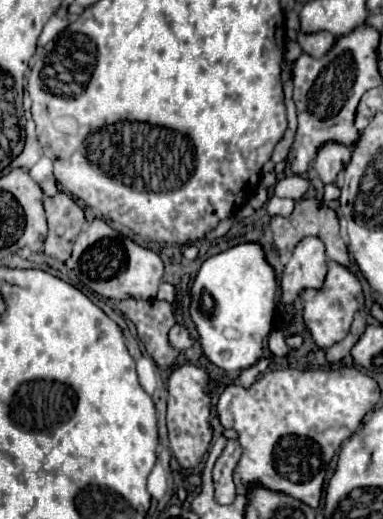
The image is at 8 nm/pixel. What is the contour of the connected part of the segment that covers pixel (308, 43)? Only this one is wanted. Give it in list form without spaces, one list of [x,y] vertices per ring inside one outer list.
[[[326,31],[312,33],[312,35],[304,35],[304,33],[298,35],[298,43],[300,43],[302,51],[316,59],[326,55],[326,51],[330,51],[330,47],[334,45],[334,39],[338,39],[338,37],[334,37],[332,33],[326,33]]]

